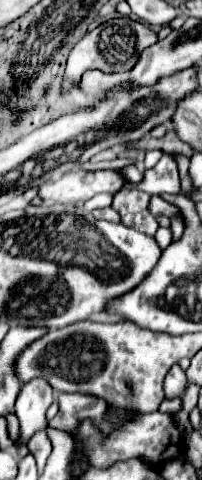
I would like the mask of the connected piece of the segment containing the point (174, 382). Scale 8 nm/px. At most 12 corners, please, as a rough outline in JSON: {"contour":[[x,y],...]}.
{"contour":[[178,364],[166,374],[164,394],[176,398],[186,388],[186,374]]}

